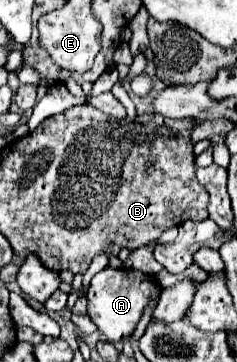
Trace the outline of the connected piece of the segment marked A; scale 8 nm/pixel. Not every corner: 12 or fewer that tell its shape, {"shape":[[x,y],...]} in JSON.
{"shape":[[106,267],[90,281],[88,317],[110,343],[136,329],[162,287]]}

